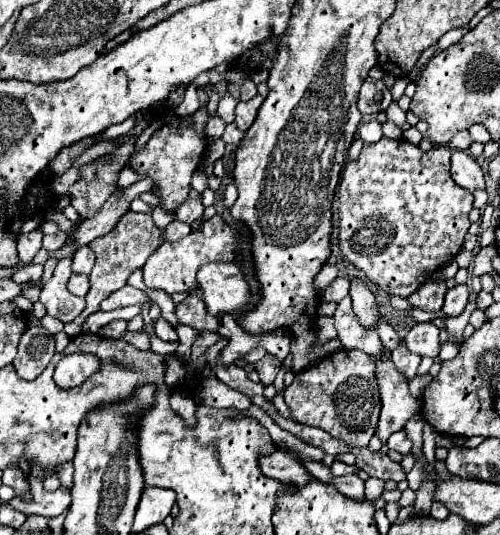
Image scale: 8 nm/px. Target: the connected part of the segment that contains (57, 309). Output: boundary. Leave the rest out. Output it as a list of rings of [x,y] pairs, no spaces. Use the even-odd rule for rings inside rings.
[[[66,257],[66,259],[58,261],[52,279],[42,287],[42,293],[40,293],[40,303],[46,307],[48,315],[60,319],[62,323],[74,321],[84,311],[84,305],[86,305],[84,299],[74,297],[66,289],[66,281],[72,275],[70,259],[72,257]]]

